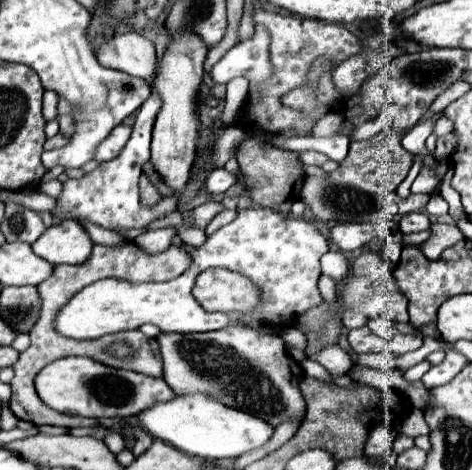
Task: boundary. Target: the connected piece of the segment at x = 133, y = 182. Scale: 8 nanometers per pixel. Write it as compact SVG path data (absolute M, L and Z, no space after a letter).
M155 93L141 105L131 139L127 145L121 149L121 153L111 159L99 163L97 169L91 173L85 173L81 179L67 179L63 183L63 191L57 197L57 213L53 217L53 223L63 223L67 219L83 219L89 223L95 223L103 229L111 231L127 231L127 229L141 229L153 223L155 219L161 219L169 213L175 213L179 203L175 195L163 197L155 205L143 205L139 199L139 175L143 165L149 161L149 143L151 143L151 131L153 131L153 119L159 111L161 103Z

